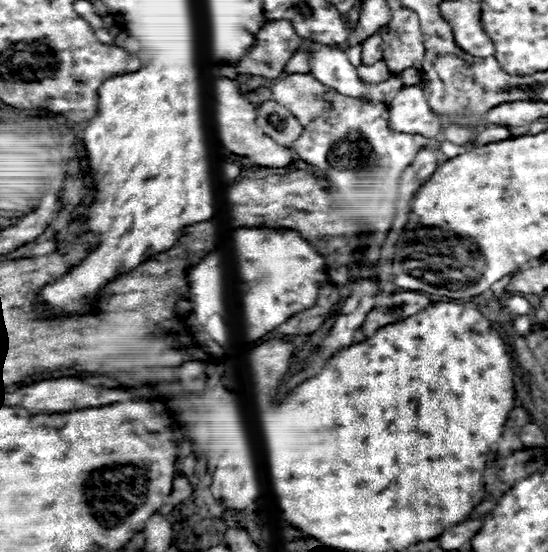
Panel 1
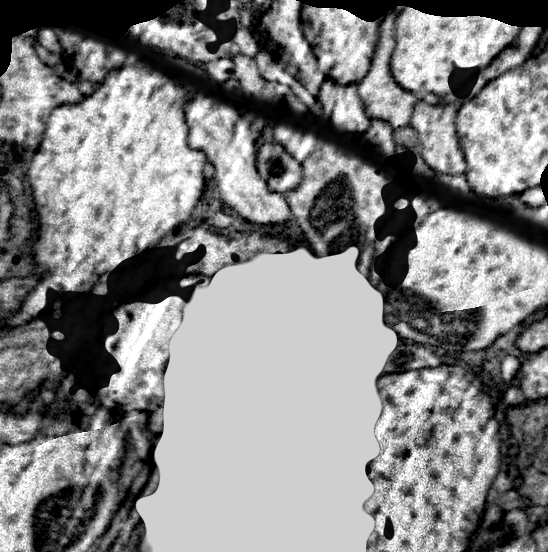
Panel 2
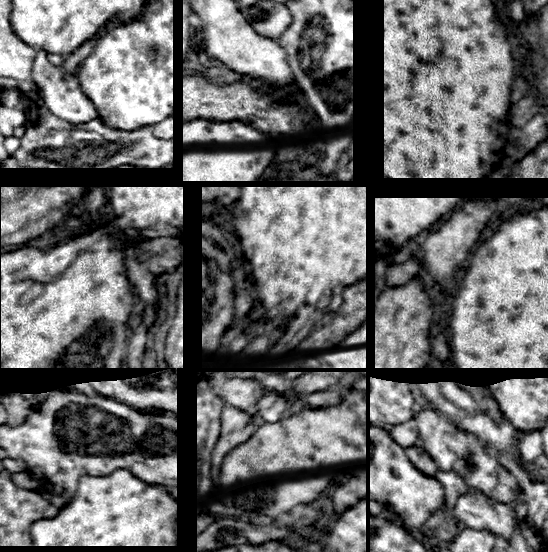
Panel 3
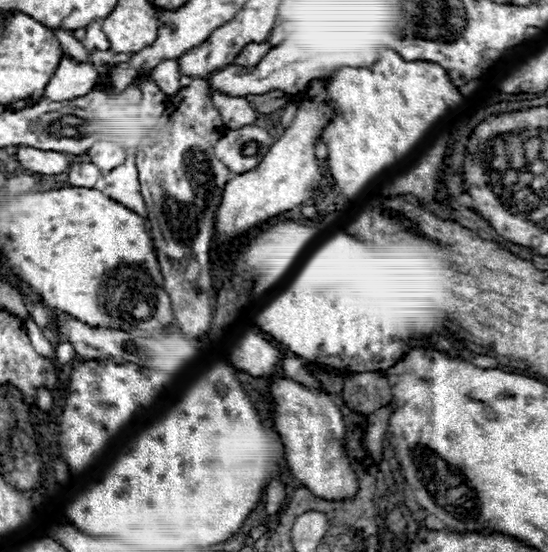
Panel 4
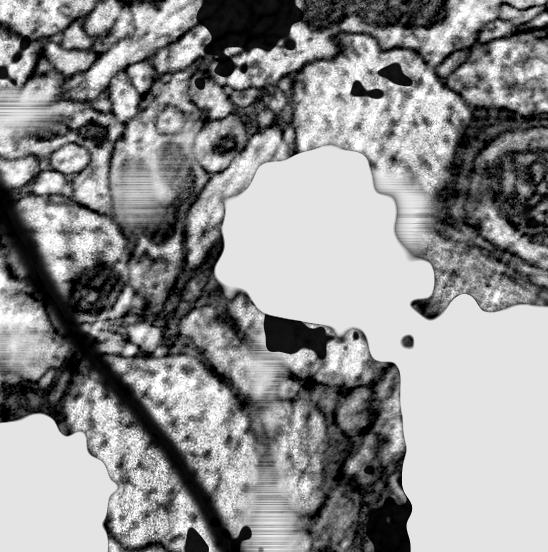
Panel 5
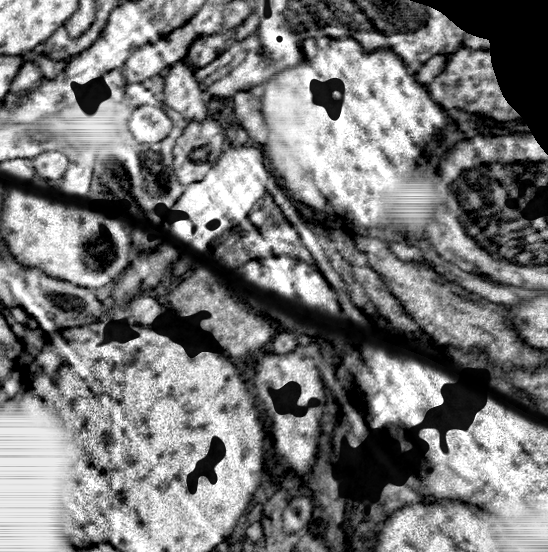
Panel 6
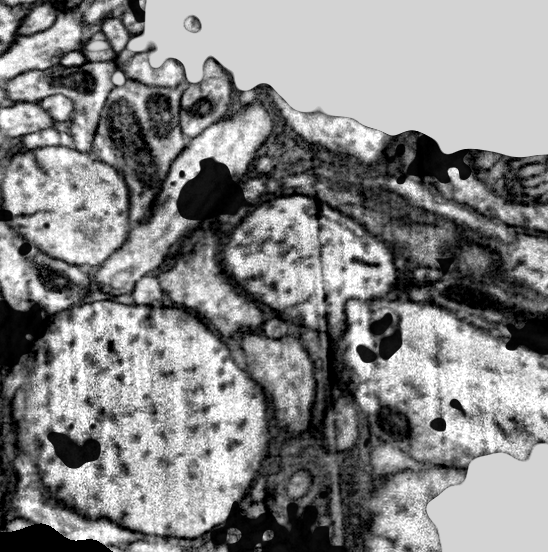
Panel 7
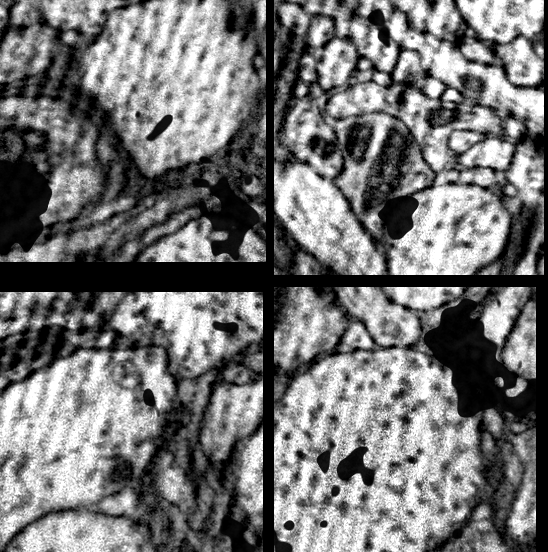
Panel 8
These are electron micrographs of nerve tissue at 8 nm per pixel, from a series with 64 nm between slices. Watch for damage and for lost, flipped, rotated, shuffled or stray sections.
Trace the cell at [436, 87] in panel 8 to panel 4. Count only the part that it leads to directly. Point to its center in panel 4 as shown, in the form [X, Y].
[152, 104]

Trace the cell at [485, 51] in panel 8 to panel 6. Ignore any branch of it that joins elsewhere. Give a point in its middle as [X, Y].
[28, 75]

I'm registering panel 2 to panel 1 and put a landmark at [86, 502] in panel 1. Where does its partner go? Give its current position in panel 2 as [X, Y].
[28, 530]

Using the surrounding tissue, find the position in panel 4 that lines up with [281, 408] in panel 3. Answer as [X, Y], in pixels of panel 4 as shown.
[76, 178]

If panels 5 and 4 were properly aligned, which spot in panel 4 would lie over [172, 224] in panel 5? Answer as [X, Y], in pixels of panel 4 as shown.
[195, 224]

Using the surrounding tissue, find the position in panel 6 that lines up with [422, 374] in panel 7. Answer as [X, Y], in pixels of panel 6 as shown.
[427, 391]

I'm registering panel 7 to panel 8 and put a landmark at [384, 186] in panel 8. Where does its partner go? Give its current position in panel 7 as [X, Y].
[132, 152]

